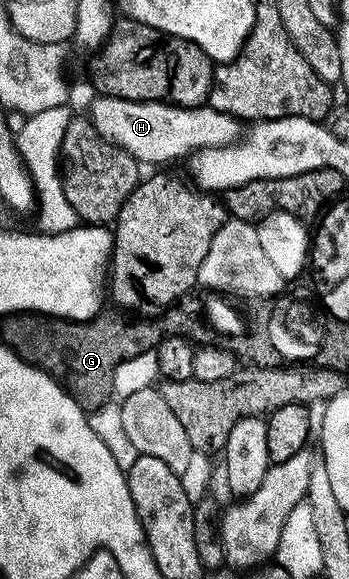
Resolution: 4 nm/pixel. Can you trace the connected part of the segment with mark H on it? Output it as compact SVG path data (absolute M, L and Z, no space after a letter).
M121 97L95 98L90 120L110 143L124 149L138 163L160 167L163 161L199 153L201 149L217 149L232 145L242 136L241 122L222 111L207 107L184 109L180 105L166 105L163 101L127 101Z

